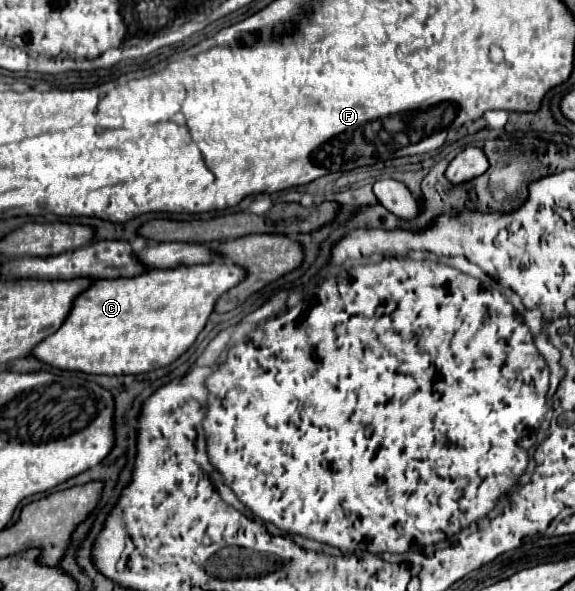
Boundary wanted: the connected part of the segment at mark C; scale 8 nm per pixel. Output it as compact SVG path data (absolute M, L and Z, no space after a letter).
M212 260L208 264L196 264L186 268L168 268L158 272L144 272L132 278L114 278L114 280L94 280L86 292L82 292L60 326L58 332L48 336L44 342L32 348L30 356L36 360L72 372L86 374L106 374L106 376L126 376L126 374L144 374L172 364L180 354L184 354L204 328L208 316L214 310L214 304L222 292L230 290L244 272L236 264L226 264Z

